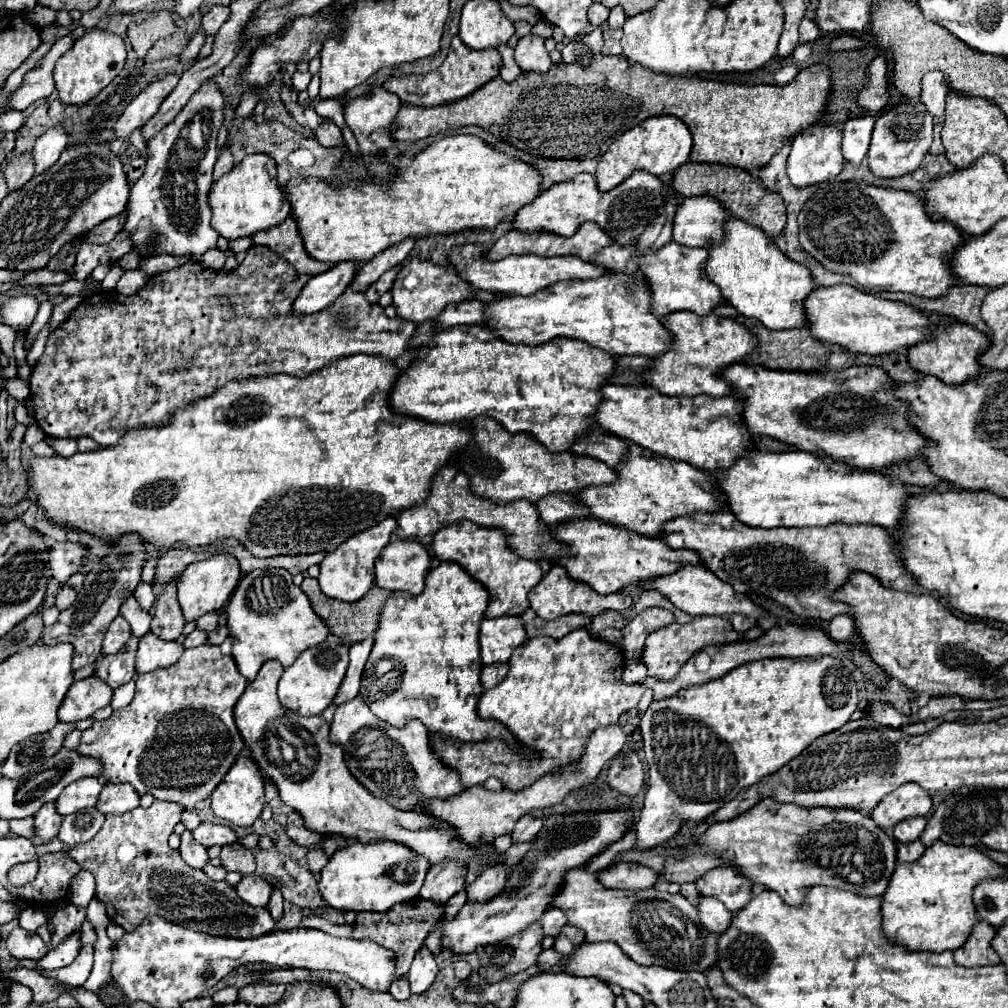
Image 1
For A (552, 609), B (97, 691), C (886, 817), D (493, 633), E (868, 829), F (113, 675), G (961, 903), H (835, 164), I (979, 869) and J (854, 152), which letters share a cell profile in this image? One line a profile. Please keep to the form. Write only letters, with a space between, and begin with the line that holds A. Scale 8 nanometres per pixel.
A
B
C
D
E
F
G I
H
J

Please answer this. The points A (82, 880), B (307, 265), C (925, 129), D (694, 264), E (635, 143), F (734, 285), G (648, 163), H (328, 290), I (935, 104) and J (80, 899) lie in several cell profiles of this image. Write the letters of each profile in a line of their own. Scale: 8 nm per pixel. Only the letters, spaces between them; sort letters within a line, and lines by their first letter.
A J
B
C
D
E G
F
H
I

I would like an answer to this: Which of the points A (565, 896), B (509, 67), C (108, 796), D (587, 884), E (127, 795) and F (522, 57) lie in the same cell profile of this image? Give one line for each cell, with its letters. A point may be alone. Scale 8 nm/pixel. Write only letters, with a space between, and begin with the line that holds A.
A D
B
C E
F

